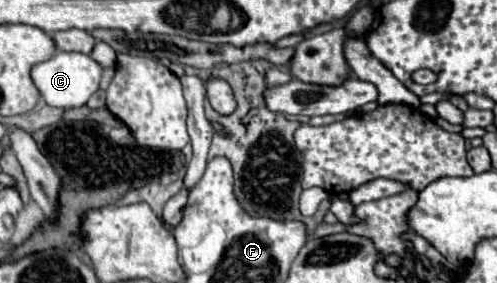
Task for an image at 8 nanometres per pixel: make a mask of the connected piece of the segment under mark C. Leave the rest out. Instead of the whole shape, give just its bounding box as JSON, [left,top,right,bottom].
[32,50,102,108]

